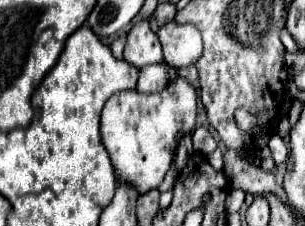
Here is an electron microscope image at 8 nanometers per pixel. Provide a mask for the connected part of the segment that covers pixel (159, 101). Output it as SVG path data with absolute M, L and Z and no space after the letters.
M178 78L158 94L143 94L128 90L114 94L100 118L102 144L110 154L114 172L122 184L132 184L144 194L158 188L172 164L176 134L180 128L190 132L196 120L196 90L188 80Z

